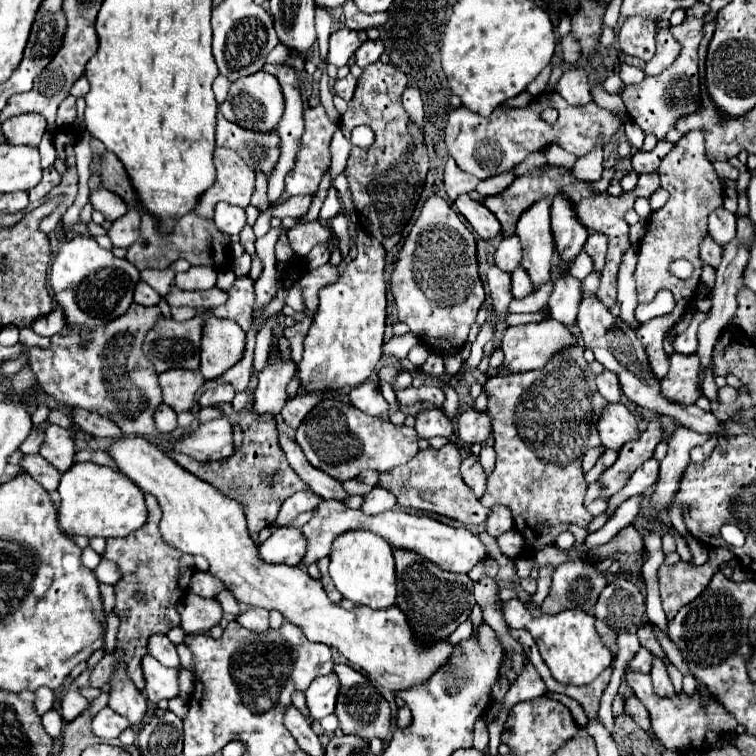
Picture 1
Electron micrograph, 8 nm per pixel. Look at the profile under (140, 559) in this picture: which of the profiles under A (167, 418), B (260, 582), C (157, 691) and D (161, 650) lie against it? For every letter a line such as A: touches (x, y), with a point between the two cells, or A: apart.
A: apart
B: touches (159, 528)
C: touches (143, 672)
D: touches (150, 637)

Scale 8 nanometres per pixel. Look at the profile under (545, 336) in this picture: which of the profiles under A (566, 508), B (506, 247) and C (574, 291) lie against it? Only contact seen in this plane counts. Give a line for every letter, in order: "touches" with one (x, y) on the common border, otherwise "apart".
A: touches (546, 361)
B: apart
C: touches (561, 323)

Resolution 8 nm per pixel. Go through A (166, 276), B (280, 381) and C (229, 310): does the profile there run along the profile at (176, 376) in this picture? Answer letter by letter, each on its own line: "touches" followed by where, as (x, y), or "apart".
A: apart
B: apart
C: apart

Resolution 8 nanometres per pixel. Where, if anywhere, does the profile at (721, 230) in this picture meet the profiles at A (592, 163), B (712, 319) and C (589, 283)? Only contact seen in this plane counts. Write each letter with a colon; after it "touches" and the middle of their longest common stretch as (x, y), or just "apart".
A: apart
B: touches (735, 234)
C: apart

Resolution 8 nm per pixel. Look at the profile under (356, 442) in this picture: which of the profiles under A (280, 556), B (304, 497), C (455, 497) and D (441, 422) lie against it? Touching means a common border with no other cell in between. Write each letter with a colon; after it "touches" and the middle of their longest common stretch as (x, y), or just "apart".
A: apart
B: apart
C: touches (401, 465)
D: touches (416, 433)

